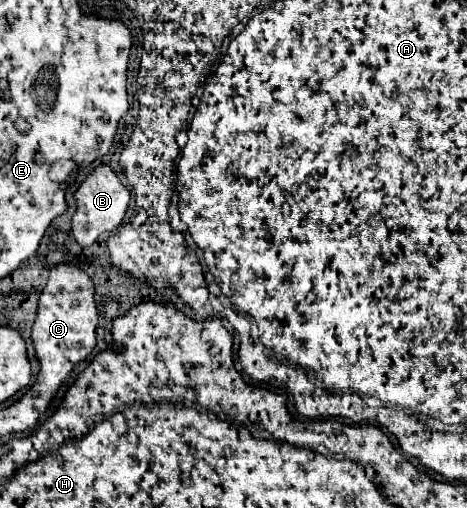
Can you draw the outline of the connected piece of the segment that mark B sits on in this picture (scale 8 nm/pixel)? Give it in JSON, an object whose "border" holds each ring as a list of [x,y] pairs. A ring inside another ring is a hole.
{"border":[[[98,166],[76,190],[74,194],[78,210],[72,216],[72,234],[78,244],[94,244],[94,240],[110,230],[116,230],[124,218],[126,206],[130,202],[128,188],[118,180],[110,166]]]}

